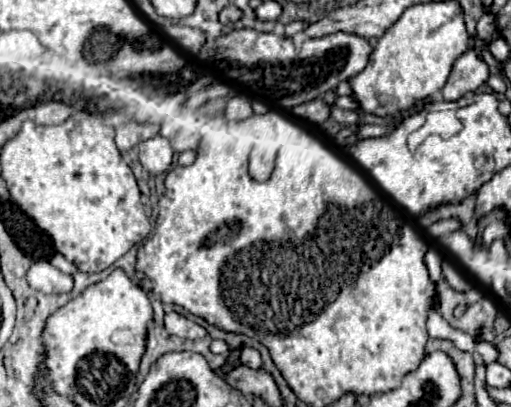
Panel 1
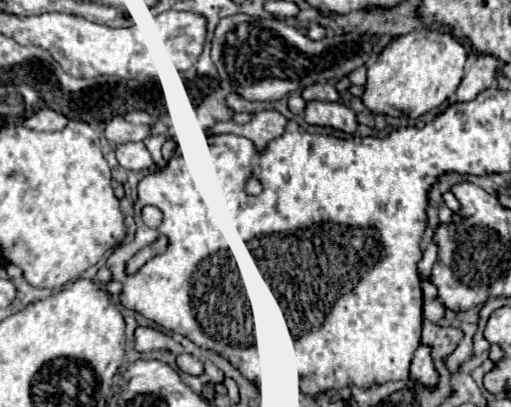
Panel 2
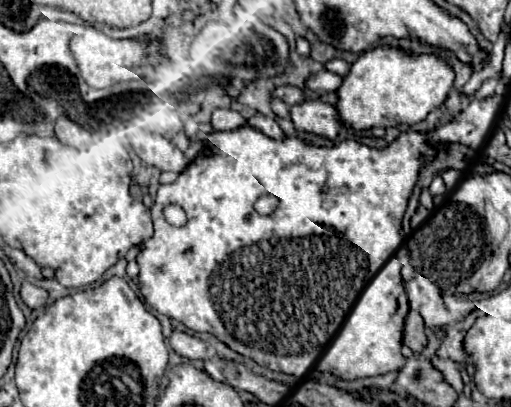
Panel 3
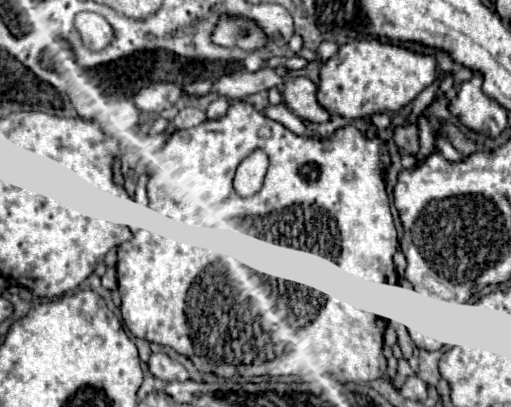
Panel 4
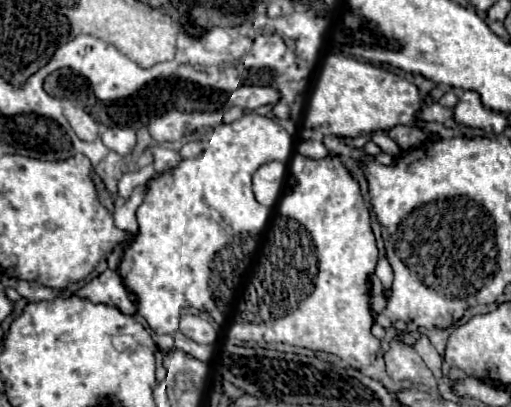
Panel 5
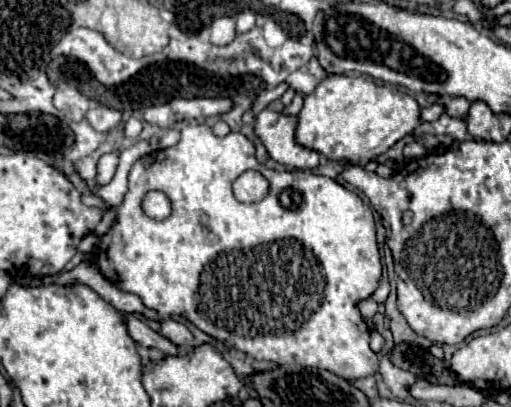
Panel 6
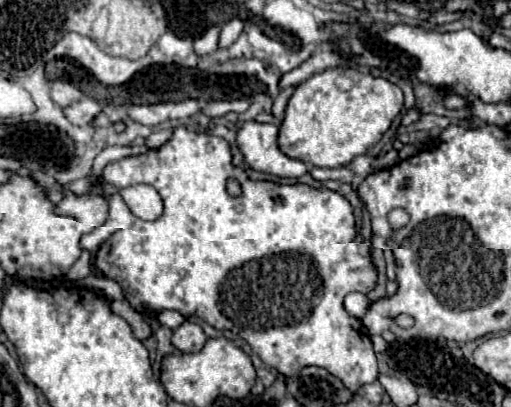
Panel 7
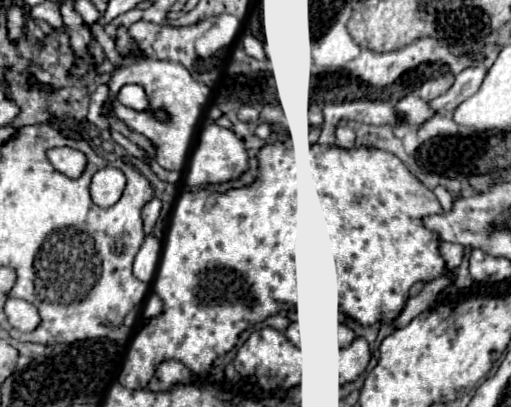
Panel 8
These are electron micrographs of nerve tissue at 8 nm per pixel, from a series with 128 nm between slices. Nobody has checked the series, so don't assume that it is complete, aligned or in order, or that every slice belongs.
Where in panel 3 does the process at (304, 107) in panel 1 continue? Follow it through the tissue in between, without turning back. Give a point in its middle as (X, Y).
(291, 95)

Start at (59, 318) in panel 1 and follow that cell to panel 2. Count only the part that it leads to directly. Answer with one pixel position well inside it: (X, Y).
(43, 368)

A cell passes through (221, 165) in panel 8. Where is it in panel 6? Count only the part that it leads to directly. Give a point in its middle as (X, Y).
(277, 132)

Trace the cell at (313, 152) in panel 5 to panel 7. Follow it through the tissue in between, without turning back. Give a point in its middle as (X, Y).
(484, 194)

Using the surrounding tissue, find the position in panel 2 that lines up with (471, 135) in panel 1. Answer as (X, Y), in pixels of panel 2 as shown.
(485, 131)

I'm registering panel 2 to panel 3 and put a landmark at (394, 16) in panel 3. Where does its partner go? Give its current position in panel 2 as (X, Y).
(404, 17)

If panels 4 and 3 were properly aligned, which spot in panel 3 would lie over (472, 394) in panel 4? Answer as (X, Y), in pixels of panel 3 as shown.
(490, 379)

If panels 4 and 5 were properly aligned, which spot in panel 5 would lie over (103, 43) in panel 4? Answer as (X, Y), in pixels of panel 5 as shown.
(111, 77)

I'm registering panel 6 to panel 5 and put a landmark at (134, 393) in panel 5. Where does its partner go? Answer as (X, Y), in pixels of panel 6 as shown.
(120, 376)

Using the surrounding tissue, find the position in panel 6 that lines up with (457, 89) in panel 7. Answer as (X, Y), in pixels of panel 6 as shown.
(466, 90)

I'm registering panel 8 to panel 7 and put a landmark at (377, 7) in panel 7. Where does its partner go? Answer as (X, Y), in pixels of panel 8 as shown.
(119, 11)

